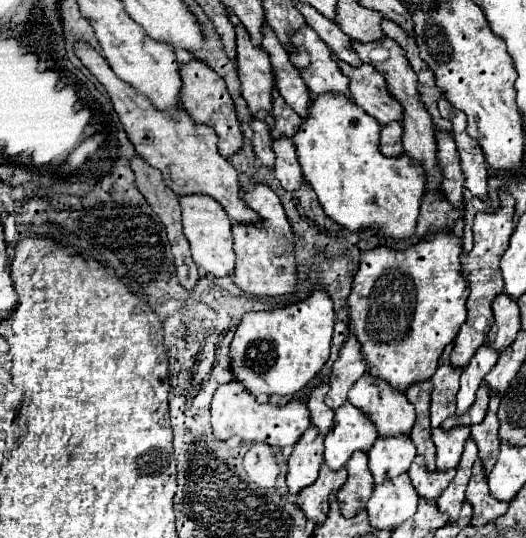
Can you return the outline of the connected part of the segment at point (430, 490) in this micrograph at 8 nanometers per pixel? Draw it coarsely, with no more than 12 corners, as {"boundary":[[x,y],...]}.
{"boundary":[[416,456],[408,476],[418,496],[430,502],[446,490],[456,470],[428,472]]}

